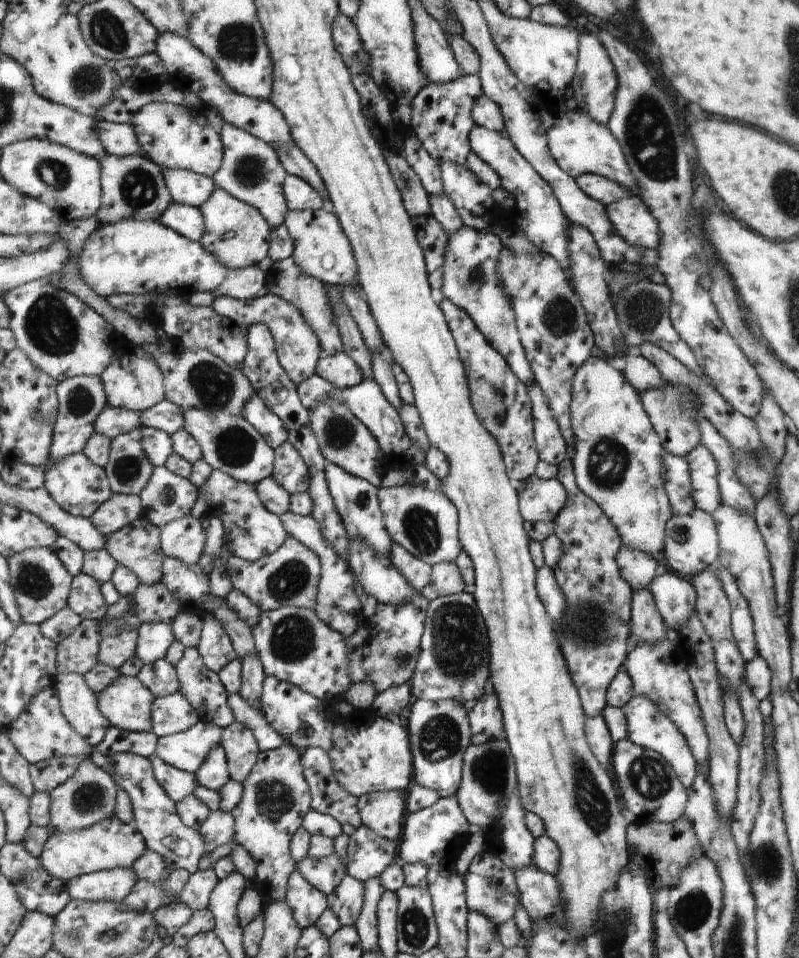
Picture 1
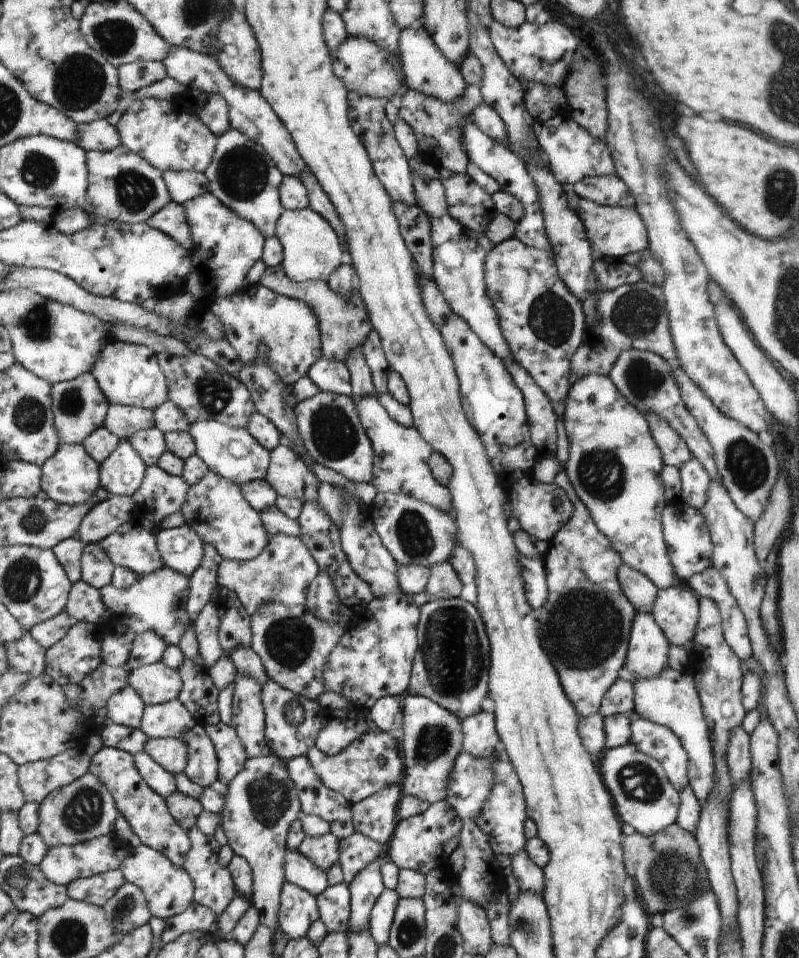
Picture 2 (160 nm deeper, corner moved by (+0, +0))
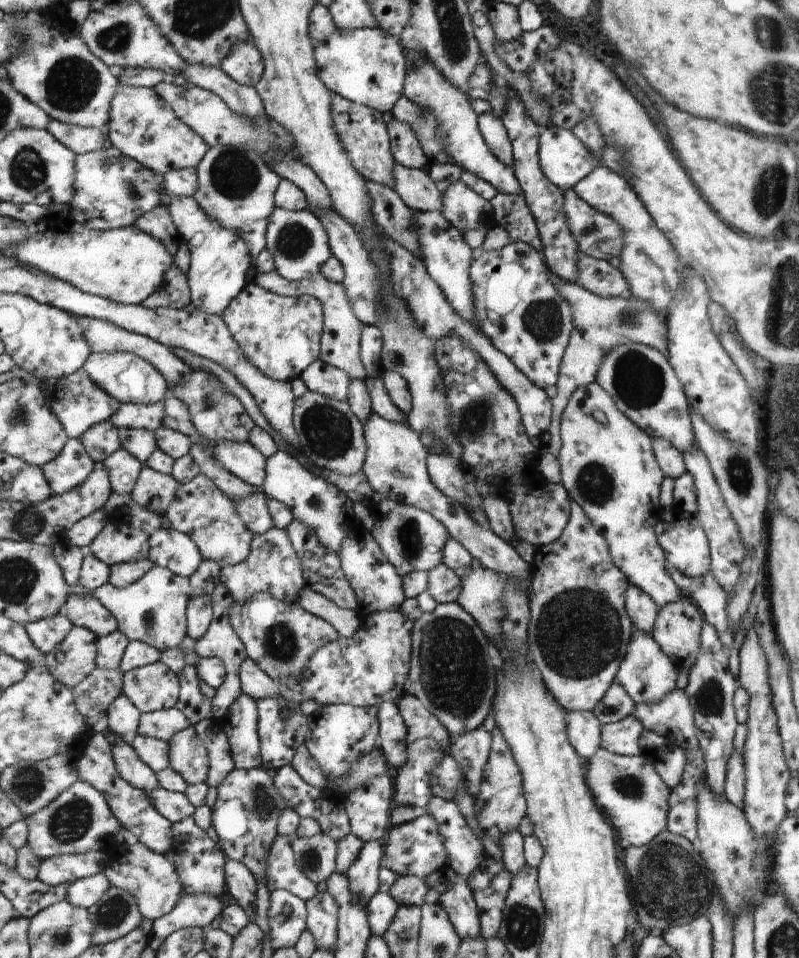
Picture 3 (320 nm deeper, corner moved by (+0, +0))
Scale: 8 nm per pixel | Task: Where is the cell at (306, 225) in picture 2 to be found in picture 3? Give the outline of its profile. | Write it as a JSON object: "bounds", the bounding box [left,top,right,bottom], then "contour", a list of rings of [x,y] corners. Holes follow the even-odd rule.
{"bounds":[266,207,333,282],"contour":[[[276,207],[268,225],[266,248],[274,256],[278,274],[285,280],[296,282],[317,275],[324,262],[333,256],[330,252],[328,230],[320,218],[308,209],[288,211]]]}

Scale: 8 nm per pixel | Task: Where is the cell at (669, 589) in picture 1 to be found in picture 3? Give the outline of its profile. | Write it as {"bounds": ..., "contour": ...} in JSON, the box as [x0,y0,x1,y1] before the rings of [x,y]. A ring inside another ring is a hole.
{"bounds":[652,595,703,669],"contour":[[[681,595],[678,602],[666,604],[665,608],[660,609],[657,616],[652,628],[654,640],[675,668],[692,669],[698,659],[700,648],[700,634],[703,624],[703,615],[700,610],[690,598]]]}

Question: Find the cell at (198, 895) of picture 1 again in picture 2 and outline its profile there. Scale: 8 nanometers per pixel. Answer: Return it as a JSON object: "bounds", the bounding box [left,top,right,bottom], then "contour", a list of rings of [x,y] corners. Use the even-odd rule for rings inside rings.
{"bounds":[120,844,197,918],"contour":[[[140,844],[134,848],[132,855],[124,858],[120,869],[125,882],[142,888],[146,900],[149,901],[150,913],[156,918],[173,918],[190,908],[190,904],[194,904],[194,892],[197,889],[194,888],[192,876],[185,869],[174,866],[164,854],[148,846]]]}

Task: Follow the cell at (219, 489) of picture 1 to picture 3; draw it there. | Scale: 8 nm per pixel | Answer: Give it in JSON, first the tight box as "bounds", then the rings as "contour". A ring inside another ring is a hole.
{"bounds":[164,474,255,567],"contour":[[[204,474],[180,485],[174,502],[168,506],[164,516],[170,520],[172,529],[193,538],[194,544],[201,550],[203,560],[214,560],[222,567],[240,564],[250,556],[255,536],[238,516],[234,502],[214,484],[214,480]]]}

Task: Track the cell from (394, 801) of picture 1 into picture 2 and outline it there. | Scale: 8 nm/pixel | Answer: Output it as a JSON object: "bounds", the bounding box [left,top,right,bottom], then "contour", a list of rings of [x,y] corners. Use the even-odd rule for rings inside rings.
{"bounds":[352,783,400,842],"contour":[[[398,783],[382,787],[360,803],[353,803],[352,820],[356,833],[379,842],[390,842],[396,831],[396,810],[399,810],[400,788]]]}

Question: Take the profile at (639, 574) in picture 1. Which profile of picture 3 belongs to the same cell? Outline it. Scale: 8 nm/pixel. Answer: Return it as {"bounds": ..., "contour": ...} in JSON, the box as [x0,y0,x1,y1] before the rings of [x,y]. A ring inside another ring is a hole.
{"bounds":[624,585,659,634],"contour":[[[633,585],[626,590],[624,598],[626,598],[625,608],[632,620],[633,629],[640,630],[644,634],[652,634],[652,628],[659,612],[654,600]]]}

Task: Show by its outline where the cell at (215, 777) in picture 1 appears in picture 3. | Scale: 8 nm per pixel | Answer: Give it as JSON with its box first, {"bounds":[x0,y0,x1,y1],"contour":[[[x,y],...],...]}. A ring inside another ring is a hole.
{"bounds":[168,725,209,785],"contour":[[[192,725],[168,740],[168,746],[170,768],[178,772],[188,785],[206,782],[209,772],[208,750]]]}

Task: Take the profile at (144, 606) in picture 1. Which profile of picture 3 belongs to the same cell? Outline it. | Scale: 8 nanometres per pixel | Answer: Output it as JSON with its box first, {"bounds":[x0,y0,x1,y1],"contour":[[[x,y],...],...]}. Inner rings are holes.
{"bounds":[68,565,194,654],"contour":[[[153,565],[142,579],[130,587],[115,588],[112,584],[104,584],[96,590],[86,590],[83,587],[70,587],[68,596],[74,592],[90,594],[117,618],[117,625],[129,641],[139,641],[152,646],[161,654],[172,648],[181,646],[188,635],[188,608],[190,598],[194,593],[189,578],[177,576],[168,568]]]}

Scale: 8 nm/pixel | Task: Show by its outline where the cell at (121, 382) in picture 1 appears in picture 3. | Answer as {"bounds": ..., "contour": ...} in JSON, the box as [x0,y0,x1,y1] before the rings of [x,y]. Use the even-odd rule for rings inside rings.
{"bounds":[83,352,169,404],"contour":[[[92,352],[83,370],[109,396],[121,403],[156,404],[169,395],[166,378],[148,360],[132,352]]]}

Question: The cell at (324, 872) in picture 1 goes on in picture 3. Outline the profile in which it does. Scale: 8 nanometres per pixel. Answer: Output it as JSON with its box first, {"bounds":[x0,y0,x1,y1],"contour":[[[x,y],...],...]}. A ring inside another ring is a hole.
{"bounds":[266,833,318,902],"contour":[[[279,833],[268,852],[266,878],[271,891],[288,890],[293,896],[302,898],[303,902],[314,898],[318,893],[317,885],[296,864],[291,842]]]}

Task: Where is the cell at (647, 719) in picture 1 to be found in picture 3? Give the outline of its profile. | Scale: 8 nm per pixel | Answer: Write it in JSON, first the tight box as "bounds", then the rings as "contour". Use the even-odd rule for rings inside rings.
{"bounds":[638,730,686,789],"contour":[[[642,730],[642,736],[638,738],[638,748],[641,755],[654,764],[666,786],[674,789],[680,785],[686,768],[686,751],[680,746],[670,744],[666,736],[650,730]]]}

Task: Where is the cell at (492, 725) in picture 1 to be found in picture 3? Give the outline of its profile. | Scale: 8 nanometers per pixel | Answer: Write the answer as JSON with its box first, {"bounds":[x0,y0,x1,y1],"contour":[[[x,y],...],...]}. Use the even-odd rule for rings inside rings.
{"bounds":[450,727,492,796],"contour":[[[479,727],[472,732],[462,732],[454,739],[450,748],[454,760],[460,761],[466,778],[466,790],[471,796],[478,795],[484,768],[490,758],[492,734],[490,728]]]}

